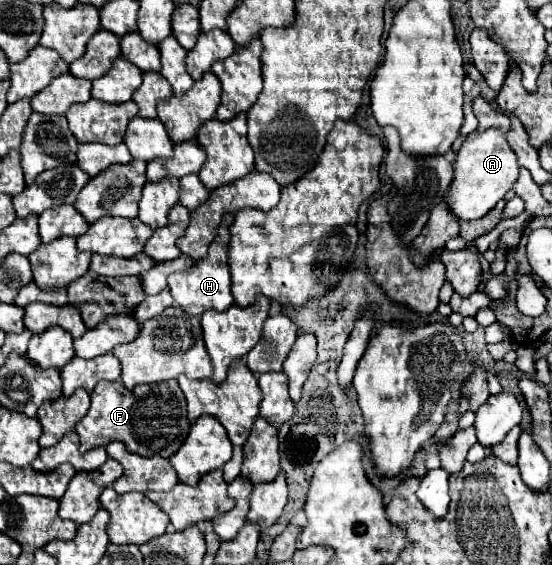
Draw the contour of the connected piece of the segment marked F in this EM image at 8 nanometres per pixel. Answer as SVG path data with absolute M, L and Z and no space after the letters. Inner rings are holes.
M166 380L158 384L142 384L134 390L126 390L122 382L98 382L90 394L92 404L88 414L78 422L76 432L80 436L80 448L104 448L106 444L120 440L126 450L138 456L170 458L186 440L190 422L186 416L186 400L178 386L178 380Z

